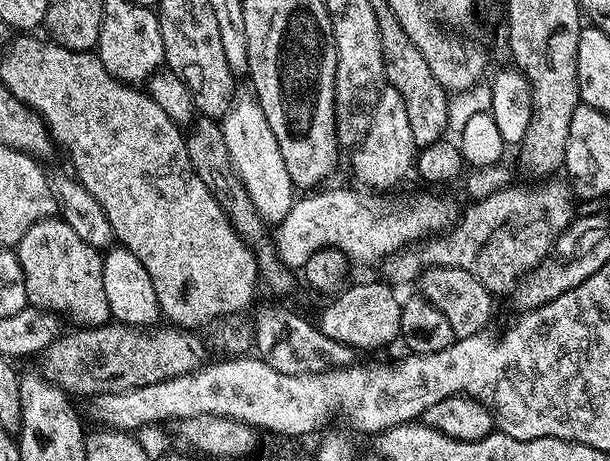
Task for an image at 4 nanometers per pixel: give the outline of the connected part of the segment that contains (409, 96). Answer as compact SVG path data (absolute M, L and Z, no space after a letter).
M385 19L378 26L378 34L380 35L382 54L388 52L388 56L392 56L392 60L384 61L384 78L386 81L392 76L391 80L387 82L388 84L396 80L391 91L398 94L404 92L401 98L406 106L406 119L410 122L413 145L421 150L436 141L443 141L448 128L449 93L442 85L436 88L438 78L432 80L434 74L428 76L430 66L424 68L426 58L420 60L422 50L418 50L418 46L414 46L414 42L410 42L410 34L406 34L406 30L402 30L402 26L397 24L396 20Z

